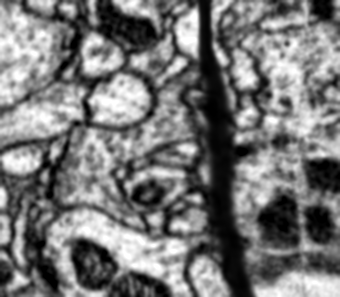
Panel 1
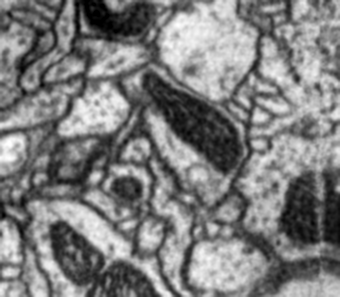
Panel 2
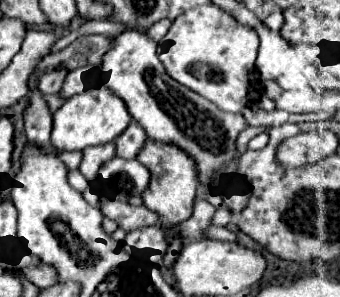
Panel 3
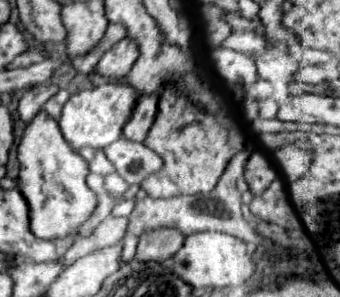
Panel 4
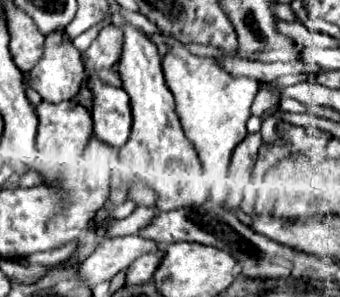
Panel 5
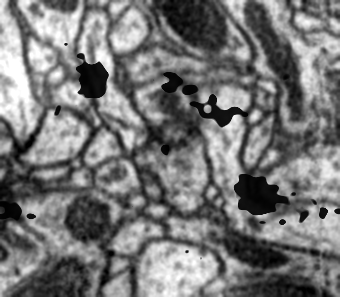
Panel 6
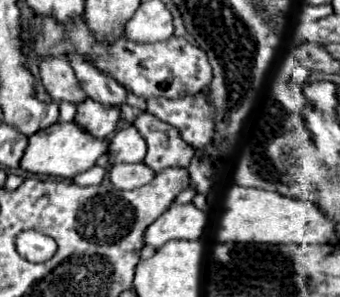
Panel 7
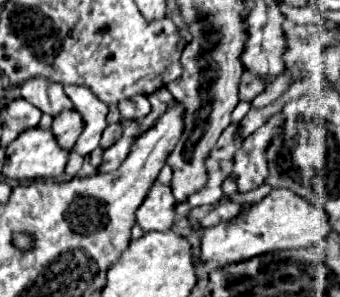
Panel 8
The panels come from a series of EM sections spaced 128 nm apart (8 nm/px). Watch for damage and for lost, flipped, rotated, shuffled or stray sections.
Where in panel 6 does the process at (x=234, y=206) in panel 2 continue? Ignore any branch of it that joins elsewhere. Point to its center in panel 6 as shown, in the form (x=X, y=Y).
(x=259, y=137)

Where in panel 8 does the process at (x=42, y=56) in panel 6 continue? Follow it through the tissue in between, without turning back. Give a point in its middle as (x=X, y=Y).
(x=49, y=97)

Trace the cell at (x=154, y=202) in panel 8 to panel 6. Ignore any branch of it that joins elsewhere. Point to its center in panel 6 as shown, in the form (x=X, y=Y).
(x=129, y=240)

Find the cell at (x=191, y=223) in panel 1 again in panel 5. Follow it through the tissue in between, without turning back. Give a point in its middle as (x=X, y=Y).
(x=142, y=270)

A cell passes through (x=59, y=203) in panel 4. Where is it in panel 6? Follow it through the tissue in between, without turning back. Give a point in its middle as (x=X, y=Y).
(x=6, y=91)

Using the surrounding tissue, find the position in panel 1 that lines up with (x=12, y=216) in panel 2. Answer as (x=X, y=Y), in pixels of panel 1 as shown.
(x=27, y=215)

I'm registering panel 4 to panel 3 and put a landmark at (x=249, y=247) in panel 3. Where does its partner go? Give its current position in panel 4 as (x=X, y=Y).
(x=262, y=240)

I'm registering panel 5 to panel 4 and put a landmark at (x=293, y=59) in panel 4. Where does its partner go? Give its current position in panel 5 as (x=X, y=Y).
(x=303, y=49)

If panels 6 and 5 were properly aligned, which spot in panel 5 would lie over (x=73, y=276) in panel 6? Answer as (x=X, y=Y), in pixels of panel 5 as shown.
(x=81, y=276)

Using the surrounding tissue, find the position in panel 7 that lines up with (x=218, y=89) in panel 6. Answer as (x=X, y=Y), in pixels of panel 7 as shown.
(x=243, y=95)

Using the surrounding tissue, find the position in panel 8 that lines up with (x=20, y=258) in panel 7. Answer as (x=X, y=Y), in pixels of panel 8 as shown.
(x=9, y=256)

